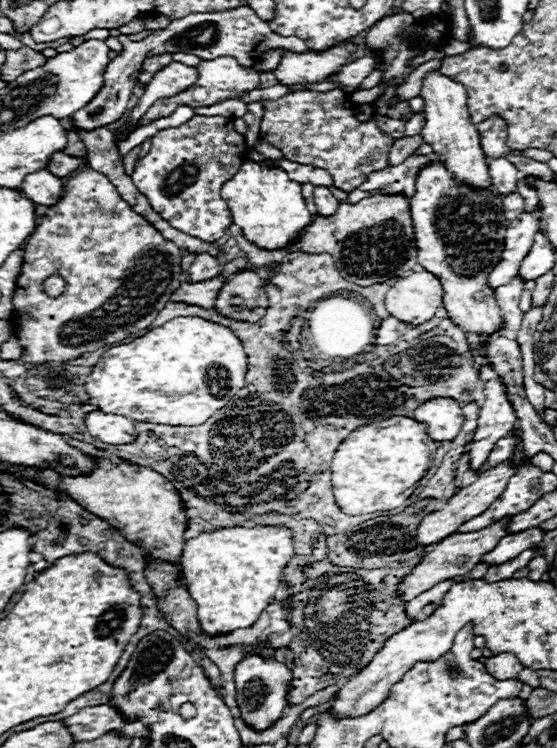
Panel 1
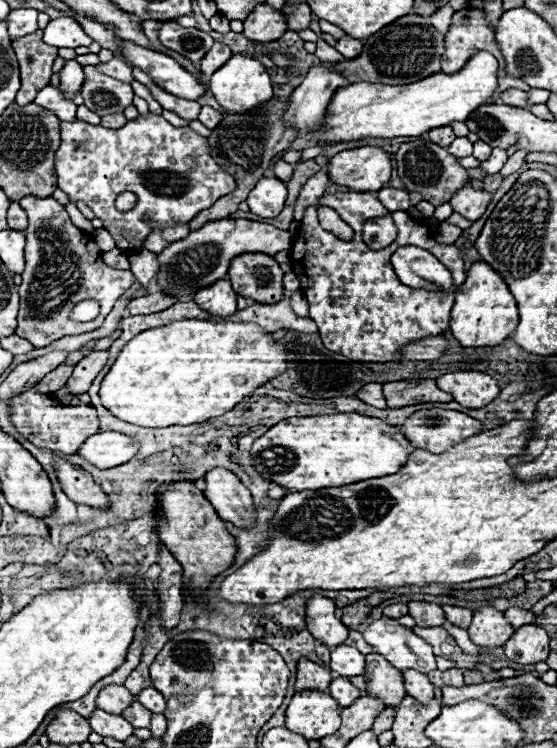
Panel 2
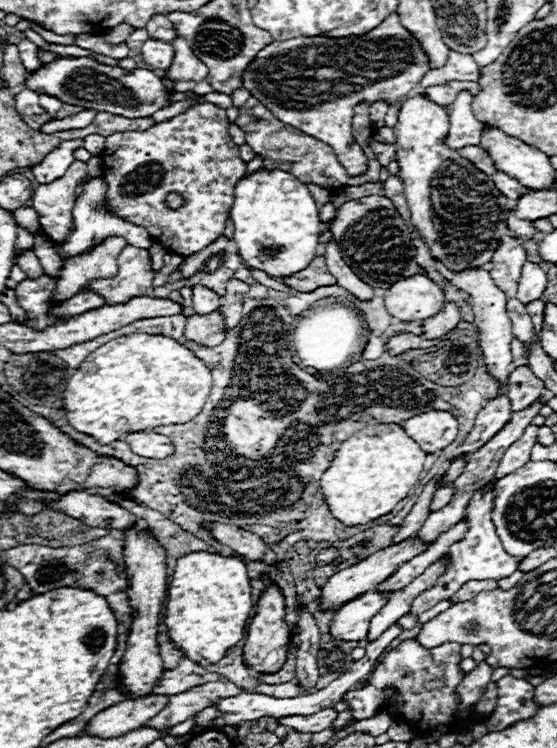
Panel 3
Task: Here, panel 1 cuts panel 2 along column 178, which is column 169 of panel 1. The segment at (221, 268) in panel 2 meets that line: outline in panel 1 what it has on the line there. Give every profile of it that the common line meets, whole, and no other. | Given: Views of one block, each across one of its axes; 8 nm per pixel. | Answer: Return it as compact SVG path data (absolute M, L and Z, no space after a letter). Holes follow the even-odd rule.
M84 168L72 174L64 186L64 194L56 206L50 206L44 216L38 218L34 234L24 244L24 262L16 280L16 292L12 294L14 318L10 320L24 354L22 362L40 366L44 362L66 362L80 354L94 352L108 344L122 342L134 332L148 328L158 310L170 300L170 294L184 282L182 276L182 250L174 242L162 238L146 218L120 198L108 178L92 168ZM58 274L66 280L66 292L60 298L46 296L42 284L48 276Z

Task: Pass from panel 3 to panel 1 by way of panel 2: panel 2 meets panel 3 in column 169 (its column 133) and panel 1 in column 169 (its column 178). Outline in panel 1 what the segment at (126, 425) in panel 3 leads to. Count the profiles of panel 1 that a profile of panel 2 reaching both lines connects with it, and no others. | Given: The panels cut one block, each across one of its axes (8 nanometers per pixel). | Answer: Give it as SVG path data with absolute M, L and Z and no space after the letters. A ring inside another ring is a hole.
M178 316L164 326L152 328L148 334L130 344L114 346L98 360L92 374L86 378L86 392L96 400L100 410L122 414L138 422L154 422L168 426L198 426L204 424L216 410L224 408L240 388L244 388L248 356L234 330L208 322L196 316Z

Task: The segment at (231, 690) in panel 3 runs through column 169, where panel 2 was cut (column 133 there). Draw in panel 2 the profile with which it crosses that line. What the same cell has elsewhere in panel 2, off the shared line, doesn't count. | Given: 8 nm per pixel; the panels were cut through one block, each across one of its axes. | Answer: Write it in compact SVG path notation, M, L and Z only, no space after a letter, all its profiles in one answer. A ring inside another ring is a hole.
M132 702L132 706L128 710L124 710L122 714L134 728L150 728L150 720L152 714L148 710L144 710L144 706L140 706L140 702Z

